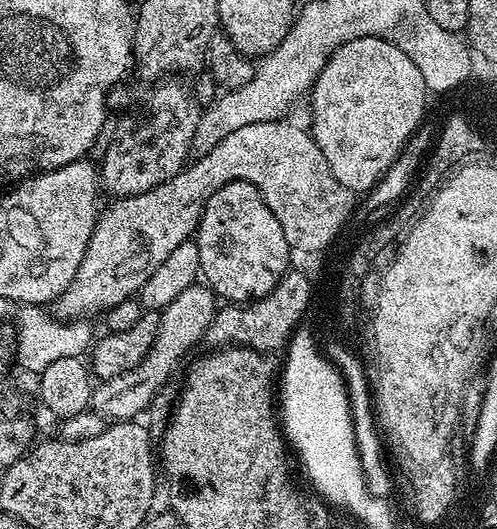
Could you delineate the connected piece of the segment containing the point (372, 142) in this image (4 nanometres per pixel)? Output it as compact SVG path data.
M352 38L350 42L344 42L341 46L330 54L317 74L316 80L313 81L311 87L311 95L313 94L313 126L311 125L311 133L317 142L317 147L323 152L323 156L327 160L327 164L331 168L331 172L335 176L335 180L339 180L339 184L343 184L349 190L354 192L369 192L380 181L382 175L388 172L389 167L396 161L405 149L407 141L417 132L418 127L422 125L421 117L425 114L425 97L427 91L425 81L423 80L423 72L419 72L419 68L415 68L415 64L407 56L407 52L400 50L394 42L388 38Z

